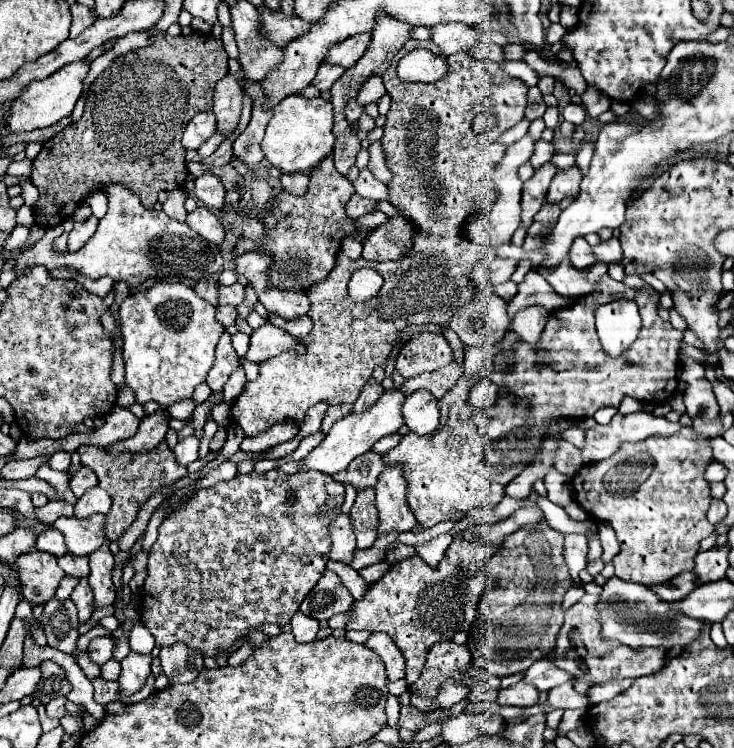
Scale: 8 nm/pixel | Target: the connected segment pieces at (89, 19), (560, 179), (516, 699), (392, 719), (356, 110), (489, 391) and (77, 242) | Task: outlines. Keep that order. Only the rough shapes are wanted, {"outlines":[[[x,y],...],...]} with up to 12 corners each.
{"outlines":[[[71,6],[71,38],[77,38],[95,20],[87,6]],[[557,170],[545,202],[577,196],[581,170]],[[517,682],[499,690],[503,706],[533,706],[539,692]],[[395,696],[387,700],[391,728],[399,728],[401,704]],[[349,100],[345,118],[353,124],[363,114],[363,106],[357,100]],[[483,378],[471,388],[467,402],[487,408],[497,396],[497,384]],[[99,220],[75,222],[69,252],[79,250],[95,233]]]}

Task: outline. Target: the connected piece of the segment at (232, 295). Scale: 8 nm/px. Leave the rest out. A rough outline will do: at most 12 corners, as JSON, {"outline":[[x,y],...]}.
{"outline":[[243,284],[219,286],[219,304],[241,304]]}

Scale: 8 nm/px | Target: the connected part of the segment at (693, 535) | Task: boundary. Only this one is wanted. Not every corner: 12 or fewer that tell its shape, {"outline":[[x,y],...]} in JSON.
{"outline":[[693,428],[623,446],[573,476],[611,522],[621,580],[693,570],[715,530]]}

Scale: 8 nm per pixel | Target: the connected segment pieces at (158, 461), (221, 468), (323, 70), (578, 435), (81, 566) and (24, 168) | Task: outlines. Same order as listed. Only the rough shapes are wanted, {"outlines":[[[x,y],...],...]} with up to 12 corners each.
{"outlines":[[[163,440],[149,452],[77,448],[113,498],[111,542],[161,488],[187,476]],[[223,462],[197,482],[193,492],[235,478],[237,466]],[[321,64],[313,86],[331,90],[333,82],[341,78],[345,68]],[[572,425],[561,437],[581,449],[585,443],[584,430]],[[65,554],[59,566],[69,576],[89,576],[89,556]],[[29,159],[13,162],[7,175],[29,177],[31,162]]]}

